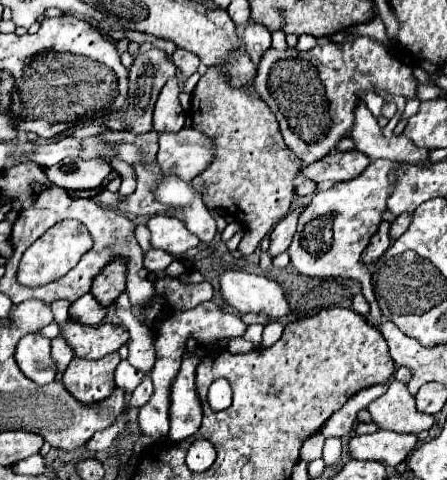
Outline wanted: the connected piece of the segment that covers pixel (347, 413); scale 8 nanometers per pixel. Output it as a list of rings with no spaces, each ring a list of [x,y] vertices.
[[[395,373],[392,374],[389,381],[385,383],[377,383],[377,385],[371,385],[371,387],[365,387],[361,391],[357,391],[337,413],[333,413],[325,425],[321,427],[321,433],[325,437],[343,437],[347,433],[351,433],[353,425],[357,423],[357,413],[361,409],[365,409],[373,399],[377,399],[381,393],[387,391],[391,382],[395,379]]]

